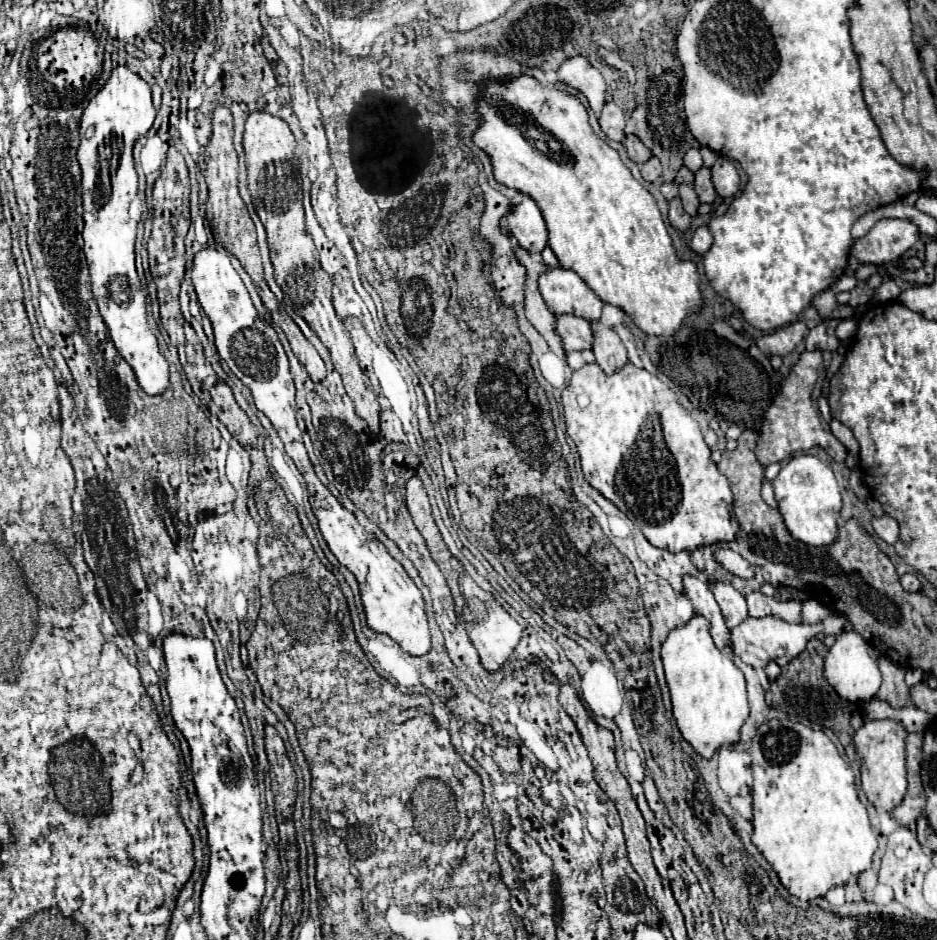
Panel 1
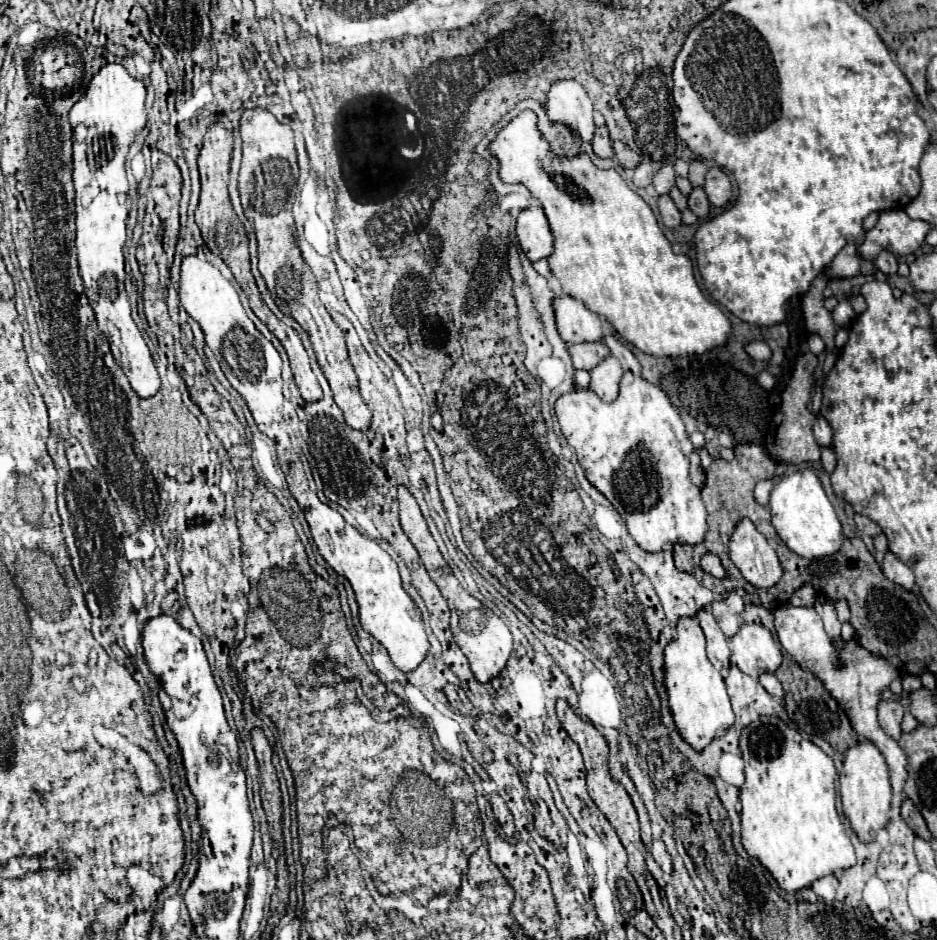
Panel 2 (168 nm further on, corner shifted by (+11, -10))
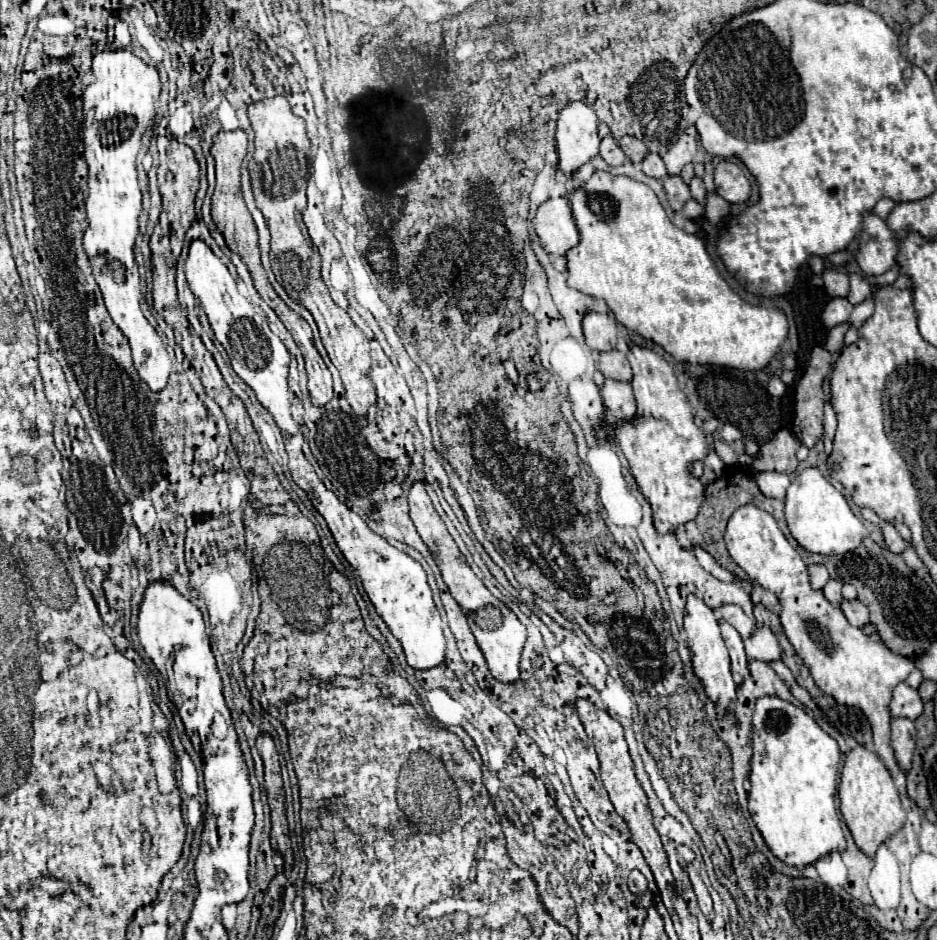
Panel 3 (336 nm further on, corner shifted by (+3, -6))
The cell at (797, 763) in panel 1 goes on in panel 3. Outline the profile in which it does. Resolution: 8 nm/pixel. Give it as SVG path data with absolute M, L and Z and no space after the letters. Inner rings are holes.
M764 696L756 702L752 720L752 768L750 768L750 794L748 810L760 830L770 852L780 858L786 866L804 868L824 858L830 852L844 852L846 840L840 826L840 816L836 808L836 782L838 782L838 762L840 750L834 738L830 738L802 708L794 704Z

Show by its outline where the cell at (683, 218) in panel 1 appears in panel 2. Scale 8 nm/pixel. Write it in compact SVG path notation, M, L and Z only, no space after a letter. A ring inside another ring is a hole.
M662 194L658 198L658 208L660 208L660 216L662 216L662 222L664 226L668 228L676 228L682 224L680 220L680 210L676 208L676 204L672 202L672 198L668 194Z

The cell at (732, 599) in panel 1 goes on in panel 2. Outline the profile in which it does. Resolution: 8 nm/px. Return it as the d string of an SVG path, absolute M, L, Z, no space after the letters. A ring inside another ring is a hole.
M714 602L714 604L710 606L710 612L714 614L718 626L722 628L722 632L724 632L728 638L734 636L734 634L740 630L740 626L744 624L742 616L736 614L736 612L732 612L732 610L726 606L726 602Z

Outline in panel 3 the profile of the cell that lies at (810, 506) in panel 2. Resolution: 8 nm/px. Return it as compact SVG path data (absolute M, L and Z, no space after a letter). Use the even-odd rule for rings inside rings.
M822 444L810 450L810 456L798 468L798 472L800 470L802 472L794 476L792 484L786 490L784 516L792 532L792 538L804 550L814 554L824 554L824 556L846 554L846 552L852 552L862 542L862 538L868 536L868 530L863 523L865 520L852 514L846 498L820 474L820 470L824 470L824 464L822 464L824 460L826 460L826 454L822 450ZM808 466L816 466L816 468L808 468Z

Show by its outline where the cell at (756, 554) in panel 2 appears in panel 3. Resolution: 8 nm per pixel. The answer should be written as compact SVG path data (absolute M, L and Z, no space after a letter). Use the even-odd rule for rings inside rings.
M754 504L740 506L728 520L726 546L732 560L760 586L774 592L782 602L782 626L796 654L810 668L818 688L834 696L836 702L854 706L864 712L874 734L874 752L884 760L890 774L896 778L902 770L890 746L890 700L896 684L904 682L914 670L914 662L906 656L890 652L884 644L866 636L860 628L848 624L844 612L832 606L820 590L812 590L808 568L800 554L784 538L776 520Z

